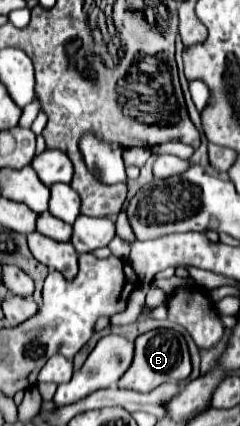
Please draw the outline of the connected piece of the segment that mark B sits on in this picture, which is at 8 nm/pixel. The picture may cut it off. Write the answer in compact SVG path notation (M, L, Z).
M154 329L154 331L142 333L140 337L136 337L132 365L128 367L124 377L120 377L118 387L148 393L166 381L188 379L190 371L192 371L192 365L190 365L190 353L188 353L188 345L186 345L184 335L174 329Z

